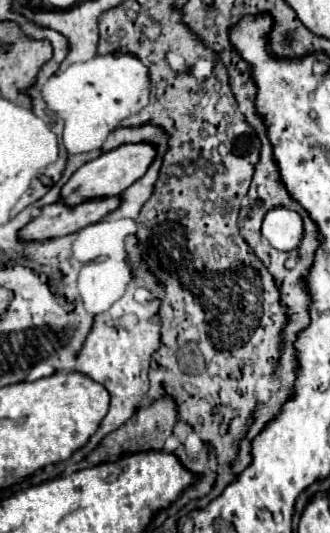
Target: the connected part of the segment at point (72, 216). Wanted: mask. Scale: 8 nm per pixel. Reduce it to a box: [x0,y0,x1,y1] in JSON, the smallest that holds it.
[20,197,118,241]

